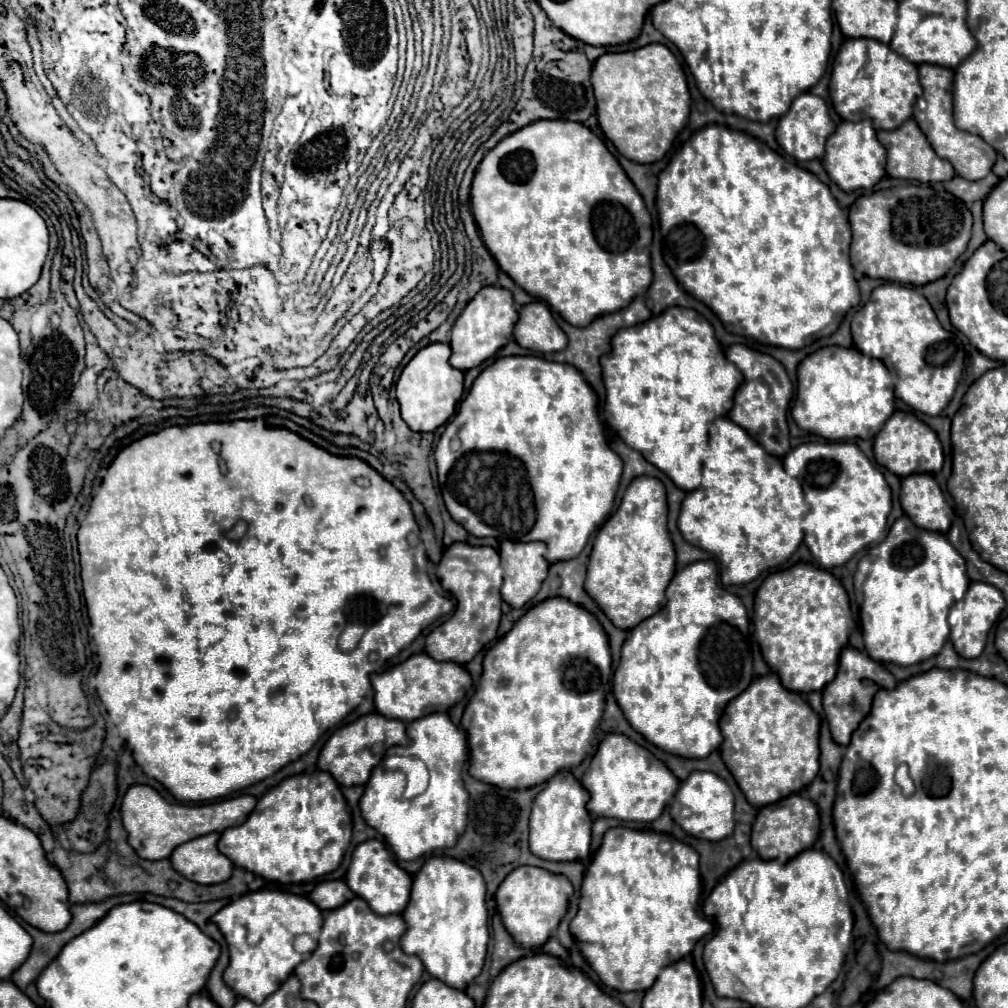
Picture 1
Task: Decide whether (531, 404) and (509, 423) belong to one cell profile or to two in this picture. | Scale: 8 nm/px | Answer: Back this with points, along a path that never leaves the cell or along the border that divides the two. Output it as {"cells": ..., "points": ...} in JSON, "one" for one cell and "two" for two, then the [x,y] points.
{"cells":"one","points":[[510,424]]}

